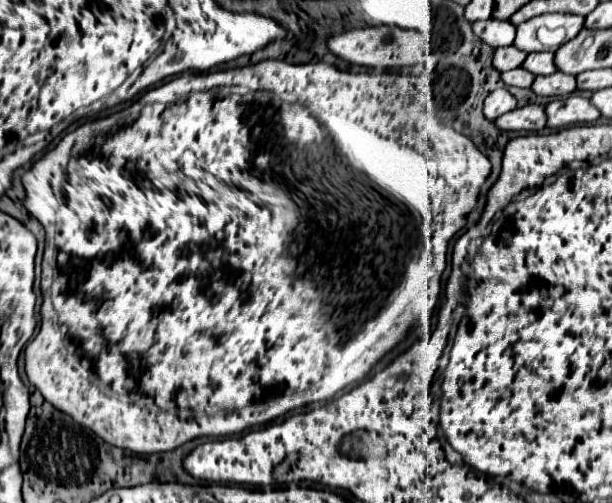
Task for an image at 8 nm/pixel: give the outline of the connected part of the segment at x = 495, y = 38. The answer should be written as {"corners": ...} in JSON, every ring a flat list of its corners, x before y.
{"corners":[[497,19,475,21,473,31,481,41,485,41,495,49,513,45,513,39,515,39,515,27,509,21,497,21]]}

